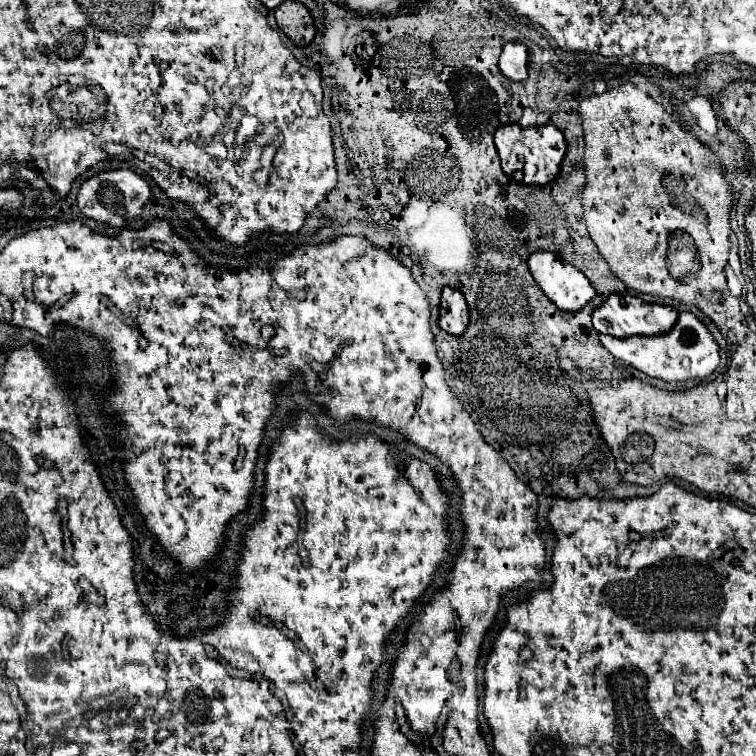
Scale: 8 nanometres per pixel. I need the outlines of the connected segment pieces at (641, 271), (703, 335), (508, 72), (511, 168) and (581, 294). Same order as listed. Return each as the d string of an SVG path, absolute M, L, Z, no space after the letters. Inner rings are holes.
M635 83L621 85L617 89L605 91L603 95L587 97L579 103L579 113L583 117L585 129L583 165L587 175L583 209L589 235L603 259L609 263L611 273L633 291L667 297L699 307L711 321L715 321L715 325L723 333L729 329L733 329L735 335L745 335L747 331L751 331L752 318L749 319L748 326L742 309L747 306L746 299L745 302L739 301L730 294L727 287L725 265L735 235L729 227L731 185L723 177L719 157L715 157L703 143L699 143L699 139L693 137L691 131L687 133L679 123L675 123L675 117L669 119L667 111L645 93L645 85L641 85L639 89L635 87ZM671 253L677 253L677 257L691 257L697 271L683 271L681 277L681 271L675 271L673 279L667 269L667 259ZM729 305L740 305L742 313L729 311Z
M689 311L679 313L673 331L669 331L669 335L659 335L657 339L609 339L609 335L599 335L599 339L613 357L637 371L643 371L649 377L663 379L665 383L705 379L719 365L719 347L715 339L707 331L707 327Z
M511 41L503 45L503 53L499 57L501 73L515 83L527 81L527 47L519 41Z
M517 123L513 125L503 125L495 131L495 145L501 157L501 167L503 171L511 177L515 171L523 171L523 181L525 185L549 185L557 179L561 171L561 161L567 153L567 143L563 139L563 133L557 131L553 125L543 125L543 127L519 127Z
M537 251L529 257L527 265L545 295L563 311L579 311L595 297L587 277L555 253Z

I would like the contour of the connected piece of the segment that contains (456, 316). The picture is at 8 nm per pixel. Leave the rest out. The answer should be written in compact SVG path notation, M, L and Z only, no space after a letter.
M445 287L441 295L439 327L451 335L461 335L469 325L469 305L457 287Z

